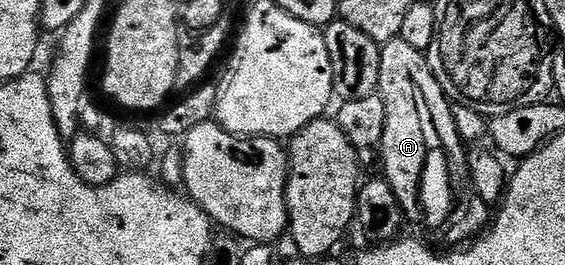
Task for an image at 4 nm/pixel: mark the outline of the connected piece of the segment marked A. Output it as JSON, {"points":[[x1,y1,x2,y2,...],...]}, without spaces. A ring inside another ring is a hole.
{"points":[[400,39,381,45,379,96,385,100,387,107,387,123,383,129,383,143,379,154,380,164,385,164,383,176,391,183,391,187,395,187,395,195,401,206,405,208,406,214,417,215,420,214,421,205,425,201,421,187,427,184,427,174,430,171,445,171,449,165,448,159,442,157,448,151,449,145,444,141,445,129,441,126,441,117,450,118,453,114,453,105,430,71,426,54,422,50,411,47,411,43]]}

